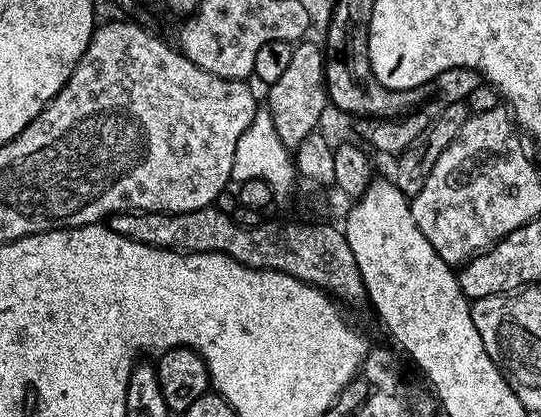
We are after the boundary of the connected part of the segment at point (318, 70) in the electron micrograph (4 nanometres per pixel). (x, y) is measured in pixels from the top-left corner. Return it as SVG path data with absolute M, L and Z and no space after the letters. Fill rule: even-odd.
M304 39L294 46L293 59L289 68L282 73L281 79L277 79L277 83L273 83L266 90L265 107L273 115L277 135L281 135L288 147L299 145L310 133L316 132L320 128L319 120L322 119L323 112L329 109L324 64L324 50L318 44Z

